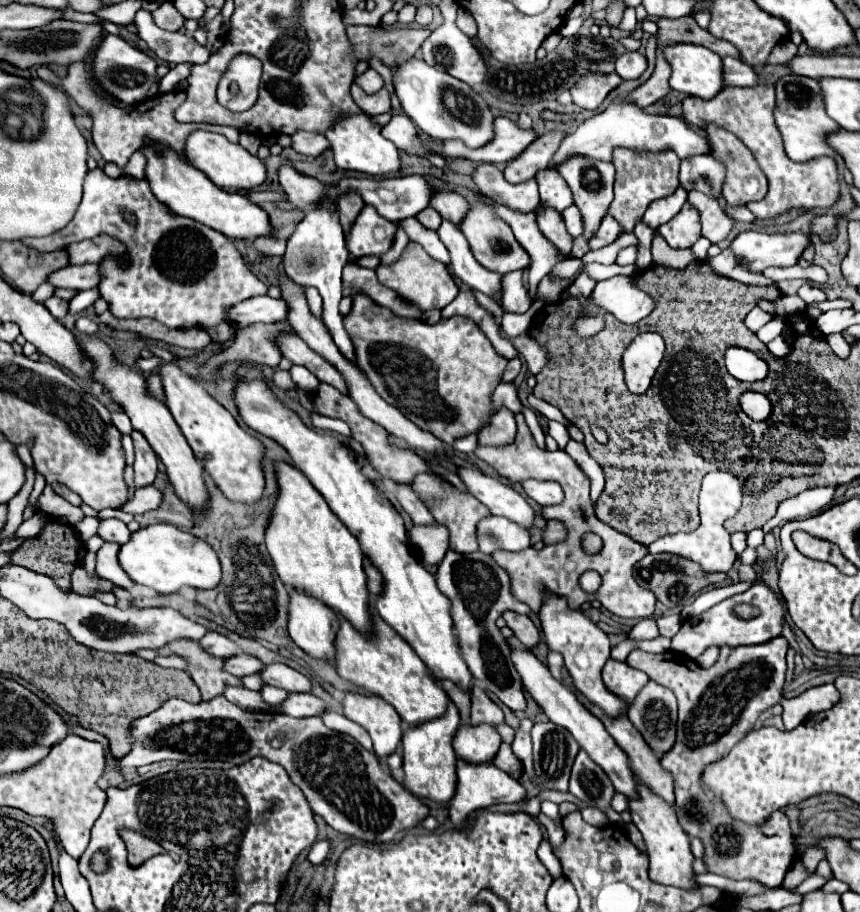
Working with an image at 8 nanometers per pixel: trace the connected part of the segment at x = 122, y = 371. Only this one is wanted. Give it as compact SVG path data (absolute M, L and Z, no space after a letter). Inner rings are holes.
M88 338L88 340L78 340L80 344L80 350L82 354L92 362L92 380L94 382L102 382L104 386L104 392L110 394L110 400L114 404L118 404L128 416L130 416L130 422L134 426L134 430L138 430L146 440L148 444L152 446L152 450L156 452L156 456L162 460L162 464L166 466L166 474L176 490L176 494L188 502L196 512L202 512L204 510L204 504L208 502L208 486L204 482L204 476L202 476L202 466L198 464L198 460L194 458L194 452L192 448L188 446L184 434L180 432L180 428L176 426L176 420L172 418L170 410L166 408L164 402L160 402L158 398L154 398L150 392L148 392L148 384L146 384L146 376L142 376L136 368L120 362L112 348L100 340L100 338Z

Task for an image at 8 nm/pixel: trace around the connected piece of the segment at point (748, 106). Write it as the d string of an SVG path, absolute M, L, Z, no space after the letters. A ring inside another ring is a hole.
M774 86L724 88L716 98L708 102L688 96L682 102L682 108L684 108L684 120L688 120L688 124L692 124L694 128L704 128L706 122L712 122L736 134L752 150L752 154L756 156L760 168L768 178L768 196L762 202L748 204L748 210L752 210L758 218L772 218L798 208L802 210L810 210L814 206L829 208L839 199L841 185L836 174L836 164L832 158L822 156L822 158L814 158L804 164L798 164L784 154L784 144L772 116Z

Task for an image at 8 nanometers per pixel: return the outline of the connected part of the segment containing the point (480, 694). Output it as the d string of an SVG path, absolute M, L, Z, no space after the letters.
M472 688L472 710L470 710L470 718L472 718L472 724L478 726L482 722L486 724L502 724L504 722L504 714L502 710L486 696L486 692L482 688Z

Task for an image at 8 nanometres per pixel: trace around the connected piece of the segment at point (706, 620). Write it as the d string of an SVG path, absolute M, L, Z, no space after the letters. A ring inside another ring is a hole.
M756 582L748 592L744 594L738 594L738 596L732 596L716 606L712 606L710 610L702 612L700 616L692 616L692 618L686 618L682 628L678 630L678 634L672 638L672 650L674 652L680 652L680 654L686 654L688 658L696 660L706 648L710 646L716 646L716 648L722 648L722 646L750 646L750 644L762 644L770 638L778 638L782 634L782 628L784 628L784 606L778 598L778 594L766 584L766 582ZM736 604L752 604L756 608L762 610L762 616L754 618L754 620L740 620L734 616L734 606Z

